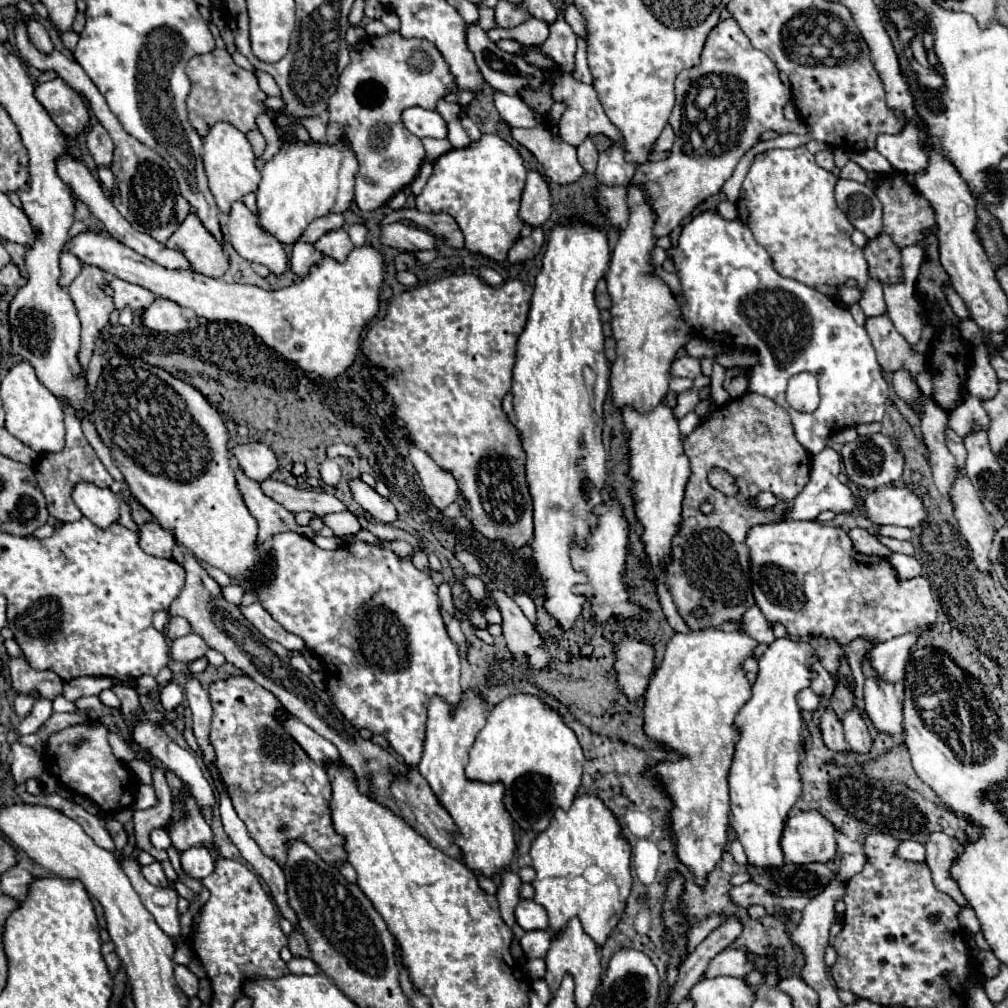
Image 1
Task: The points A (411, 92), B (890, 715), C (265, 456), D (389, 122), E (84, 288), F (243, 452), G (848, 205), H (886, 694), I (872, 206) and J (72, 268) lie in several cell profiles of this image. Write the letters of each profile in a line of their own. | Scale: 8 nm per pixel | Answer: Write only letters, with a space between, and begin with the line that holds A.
A D
B H
C F
E
G I
J

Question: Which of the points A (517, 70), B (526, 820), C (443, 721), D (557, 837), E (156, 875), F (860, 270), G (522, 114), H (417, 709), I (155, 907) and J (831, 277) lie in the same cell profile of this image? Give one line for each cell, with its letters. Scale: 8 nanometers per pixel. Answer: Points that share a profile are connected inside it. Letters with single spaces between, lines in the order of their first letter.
A
B
C
D
E
F J
G
H
I

